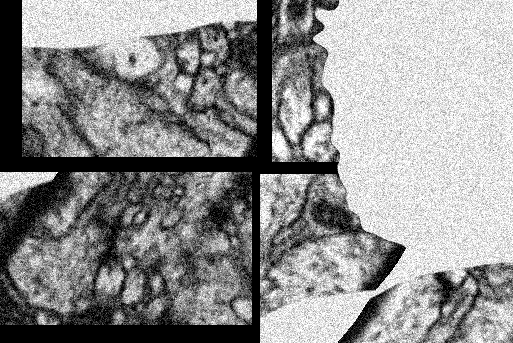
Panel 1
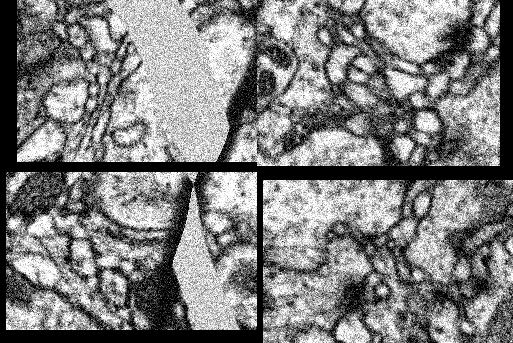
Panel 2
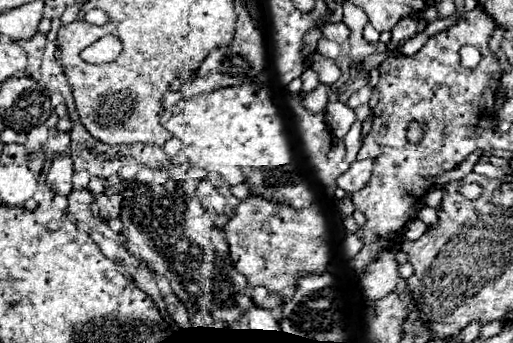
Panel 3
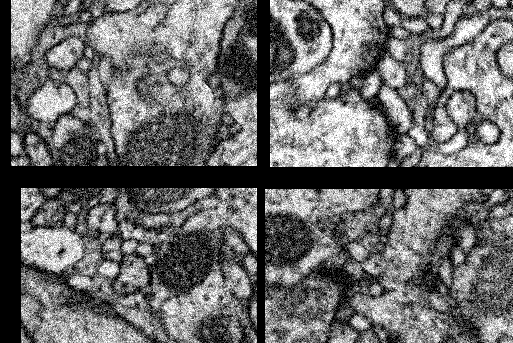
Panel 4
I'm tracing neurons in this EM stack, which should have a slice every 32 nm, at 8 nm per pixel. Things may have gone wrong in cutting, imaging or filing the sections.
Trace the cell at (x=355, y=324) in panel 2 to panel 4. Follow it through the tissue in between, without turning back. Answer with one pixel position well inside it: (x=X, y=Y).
(x=342, y=339)

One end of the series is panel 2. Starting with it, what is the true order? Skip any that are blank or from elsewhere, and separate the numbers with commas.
2, 3, 1, 4

